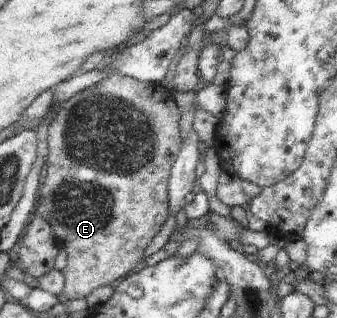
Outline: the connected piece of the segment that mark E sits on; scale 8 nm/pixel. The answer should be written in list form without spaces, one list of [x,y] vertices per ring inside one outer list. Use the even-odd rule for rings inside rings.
[[[115,74],[96,84],[94,88],[86,89],[76,96],[73,96],[62,106],[58,118],[52,124],[54,128],[48,130],[47,145],[48,155],[46,165],[41,179],[42,196],[36,200],[37,209],[34,214],[42,216],[46,222],[54,229],[61,246],[66,248],[68,254],[63,258],[63,269],[68,278],[67,287],[63,297],[76,300],[90,296],[91,292],[96,292],[103,286],[115,286],[117,283],[126,280],[142,268],[144,252],[150,246],[150,242],[160,234],[168,220],[168,200],[170,198],[170,178],[172,167],[176,162],[182,148],[182,136],[180,136],[180,108],[176,104],[171,89],[161,86],[156,82],[142,82],[134,77]]]

